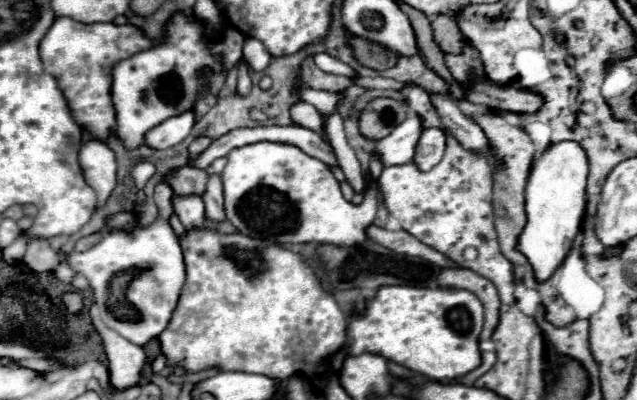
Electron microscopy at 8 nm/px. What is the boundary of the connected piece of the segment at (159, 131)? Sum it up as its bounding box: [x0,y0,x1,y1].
[146,111,196,149]

